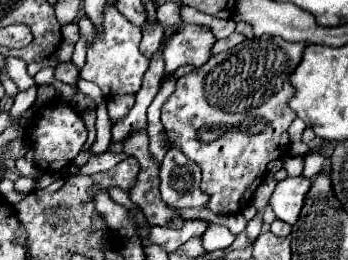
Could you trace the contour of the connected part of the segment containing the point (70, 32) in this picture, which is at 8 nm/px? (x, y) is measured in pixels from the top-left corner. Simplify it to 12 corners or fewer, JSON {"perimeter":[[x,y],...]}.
{"perimeter":[[77,24],[61,27],[63,40],[75,44],[79,39]]}

